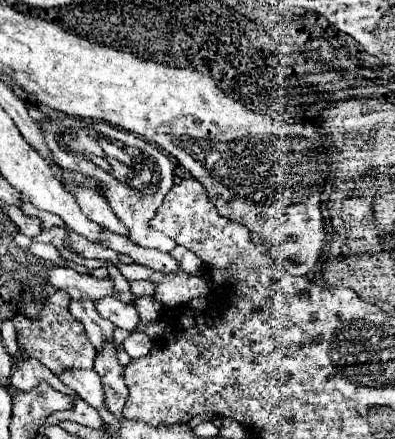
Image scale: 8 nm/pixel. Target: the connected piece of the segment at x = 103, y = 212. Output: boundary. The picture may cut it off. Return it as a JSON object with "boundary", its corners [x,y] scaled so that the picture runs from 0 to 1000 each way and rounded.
{"boundary":[[[157,412],[157,421],[162,421],[162,431],[172,431],[172,440],[182,440],[192,449],[192,462],[203,467],[208,485],[228,503],[319,540],[314,513],[304,513],[304,499],[284,485],[278,467],[263,458],[263,449],[243,431],[223,431],[213,421],[182,421],[172,412]]]}

